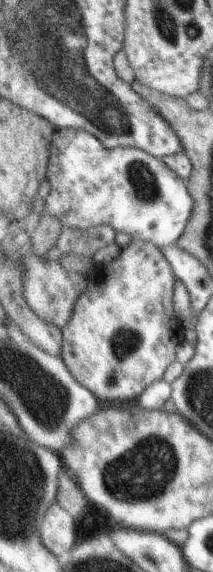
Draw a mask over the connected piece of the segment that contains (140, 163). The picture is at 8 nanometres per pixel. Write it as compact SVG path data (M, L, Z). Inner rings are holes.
M57 129L51 142L51 158L47 178L51 190L46 198L48 214L64 218L71 228L116 228L127 232L133 240L147 240L163 248L176 246L176 240L187 229L195 198L190 196L186 181L168 165L148 151L138 147L108 149L100 139L84 129Z

